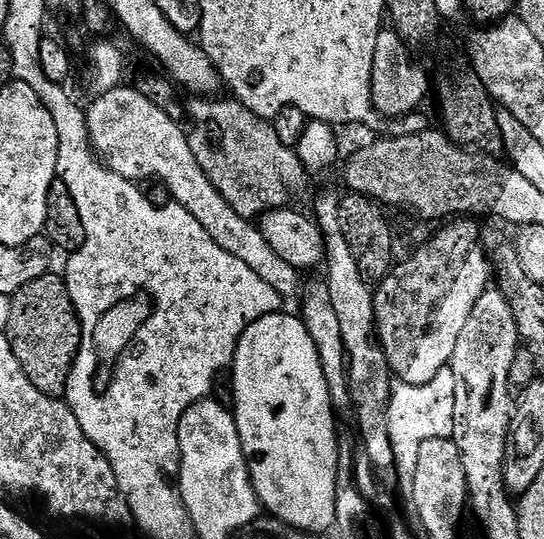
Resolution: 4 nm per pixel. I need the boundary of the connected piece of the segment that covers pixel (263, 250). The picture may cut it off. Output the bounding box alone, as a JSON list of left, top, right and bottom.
[86,84,301,300]

